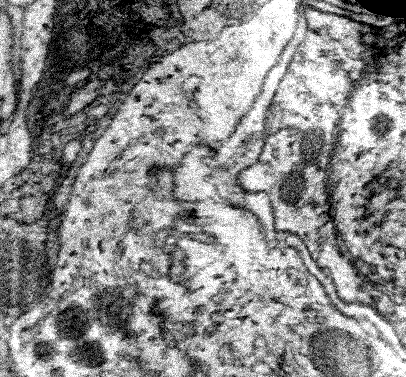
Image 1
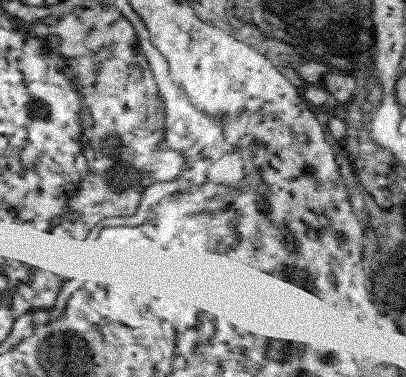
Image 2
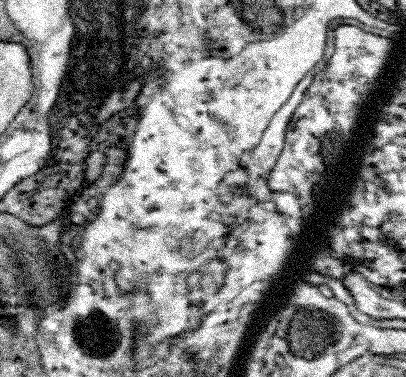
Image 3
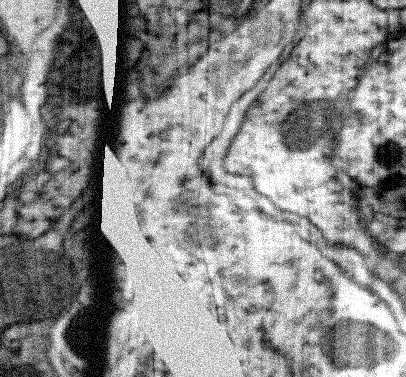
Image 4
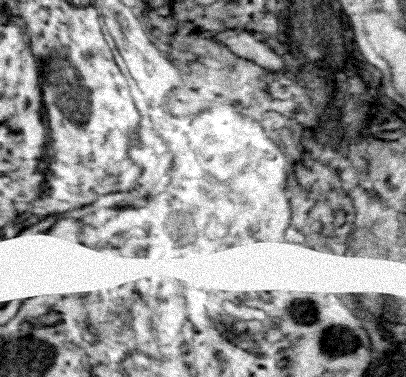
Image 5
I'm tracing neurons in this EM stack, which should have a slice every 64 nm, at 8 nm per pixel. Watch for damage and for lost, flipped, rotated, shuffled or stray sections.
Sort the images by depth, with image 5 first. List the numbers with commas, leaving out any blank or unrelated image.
5, 4, 3, 1, 2

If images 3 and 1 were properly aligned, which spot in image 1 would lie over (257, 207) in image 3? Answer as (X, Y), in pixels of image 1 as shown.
(226, 204)

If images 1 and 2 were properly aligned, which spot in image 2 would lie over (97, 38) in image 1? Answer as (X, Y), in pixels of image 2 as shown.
(321, 32)

